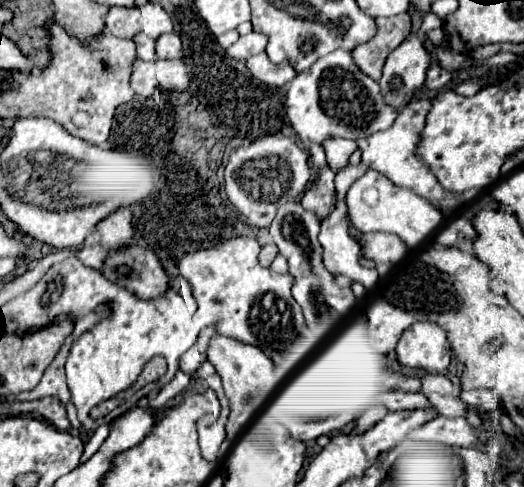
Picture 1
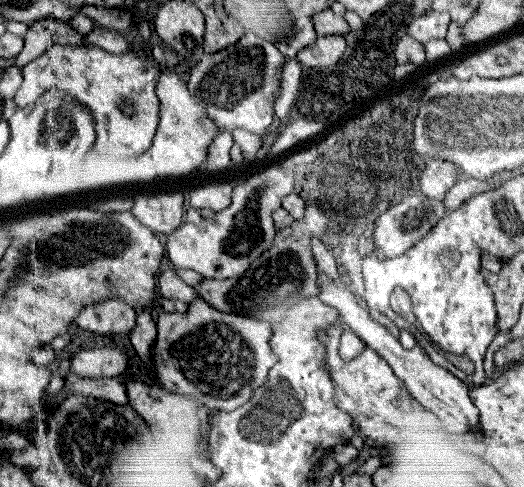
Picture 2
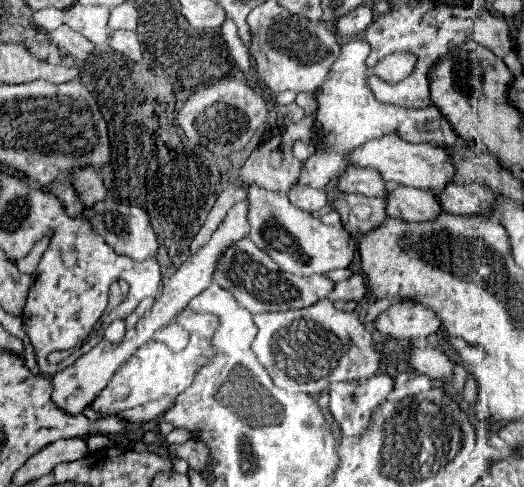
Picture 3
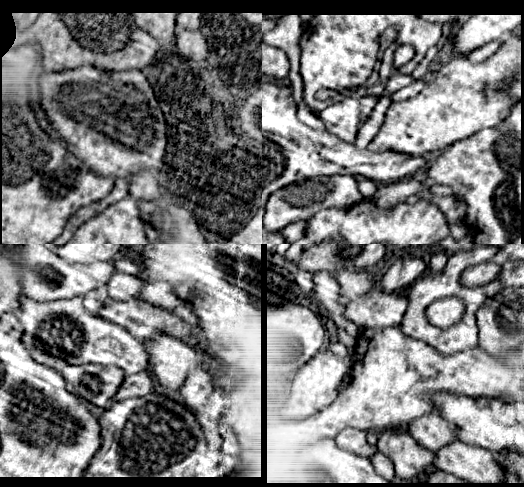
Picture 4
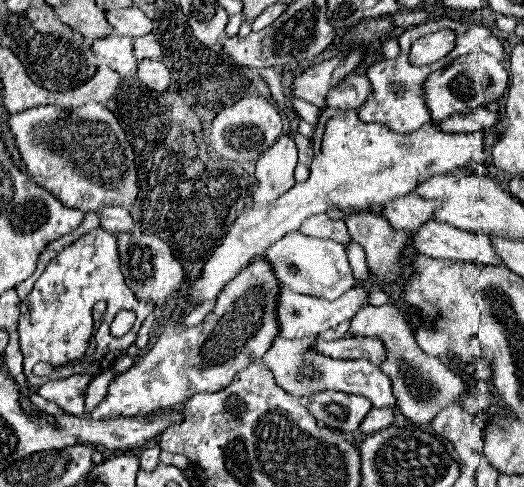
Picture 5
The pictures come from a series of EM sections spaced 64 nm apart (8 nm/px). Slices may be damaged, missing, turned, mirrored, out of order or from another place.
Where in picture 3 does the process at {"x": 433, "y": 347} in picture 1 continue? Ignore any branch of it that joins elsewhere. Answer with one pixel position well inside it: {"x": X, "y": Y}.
{"x": 410, "y": 320}

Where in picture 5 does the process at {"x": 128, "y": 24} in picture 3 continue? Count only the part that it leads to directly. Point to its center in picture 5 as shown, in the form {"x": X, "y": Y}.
{"x": 148, "y": 48}

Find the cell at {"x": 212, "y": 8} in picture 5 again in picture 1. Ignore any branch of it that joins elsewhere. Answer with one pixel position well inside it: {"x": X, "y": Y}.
{"x": 274, "y": 75}

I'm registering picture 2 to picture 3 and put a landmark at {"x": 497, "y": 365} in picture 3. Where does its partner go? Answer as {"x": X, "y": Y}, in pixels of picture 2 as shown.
{"x": 21, "y": 369}

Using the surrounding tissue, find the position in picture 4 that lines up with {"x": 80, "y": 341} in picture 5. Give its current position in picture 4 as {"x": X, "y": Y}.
{"x": 360, "y": 67}

